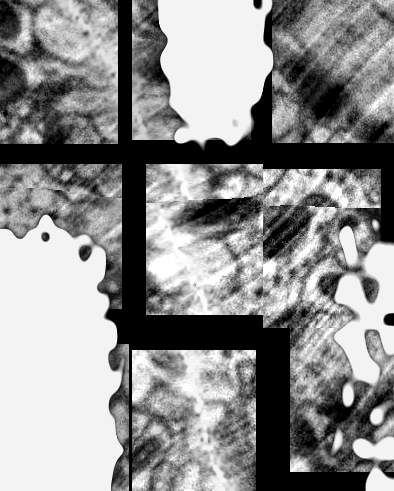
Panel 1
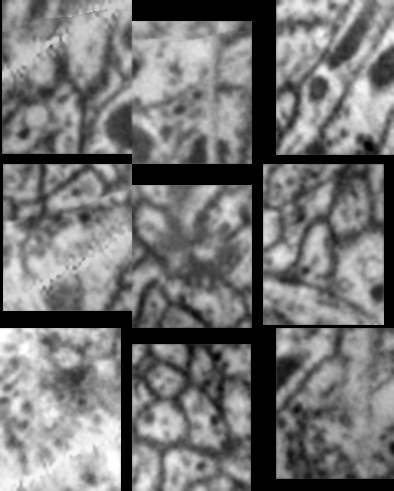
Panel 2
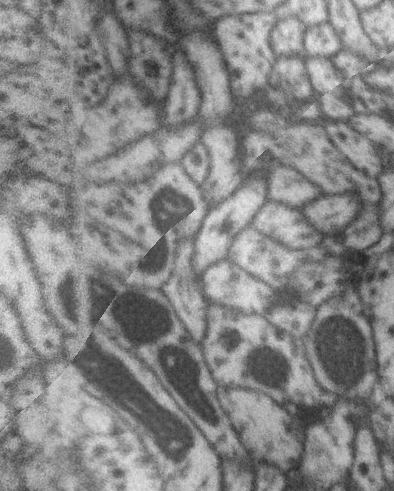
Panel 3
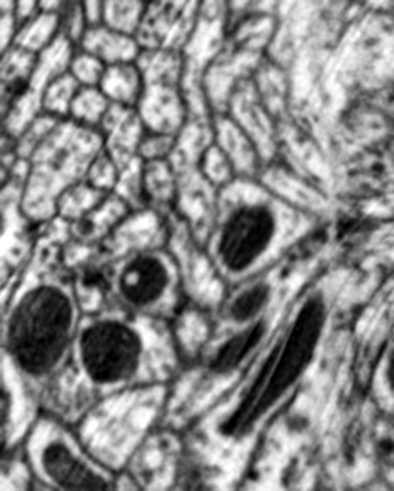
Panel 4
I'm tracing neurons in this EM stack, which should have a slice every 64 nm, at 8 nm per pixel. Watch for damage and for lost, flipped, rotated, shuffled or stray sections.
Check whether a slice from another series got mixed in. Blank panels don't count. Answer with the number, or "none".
1

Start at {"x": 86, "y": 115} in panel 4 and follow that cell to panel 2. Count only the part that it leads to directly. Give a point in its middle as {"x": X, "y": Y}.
{"x": 163, "y": 423}

